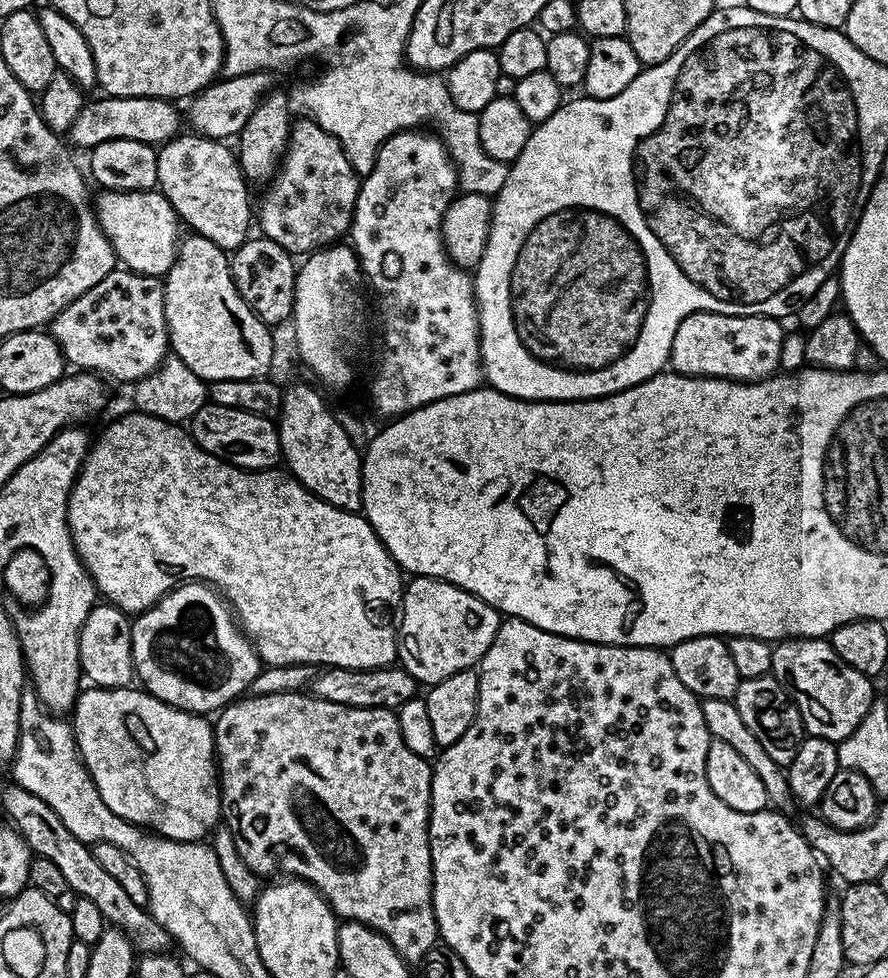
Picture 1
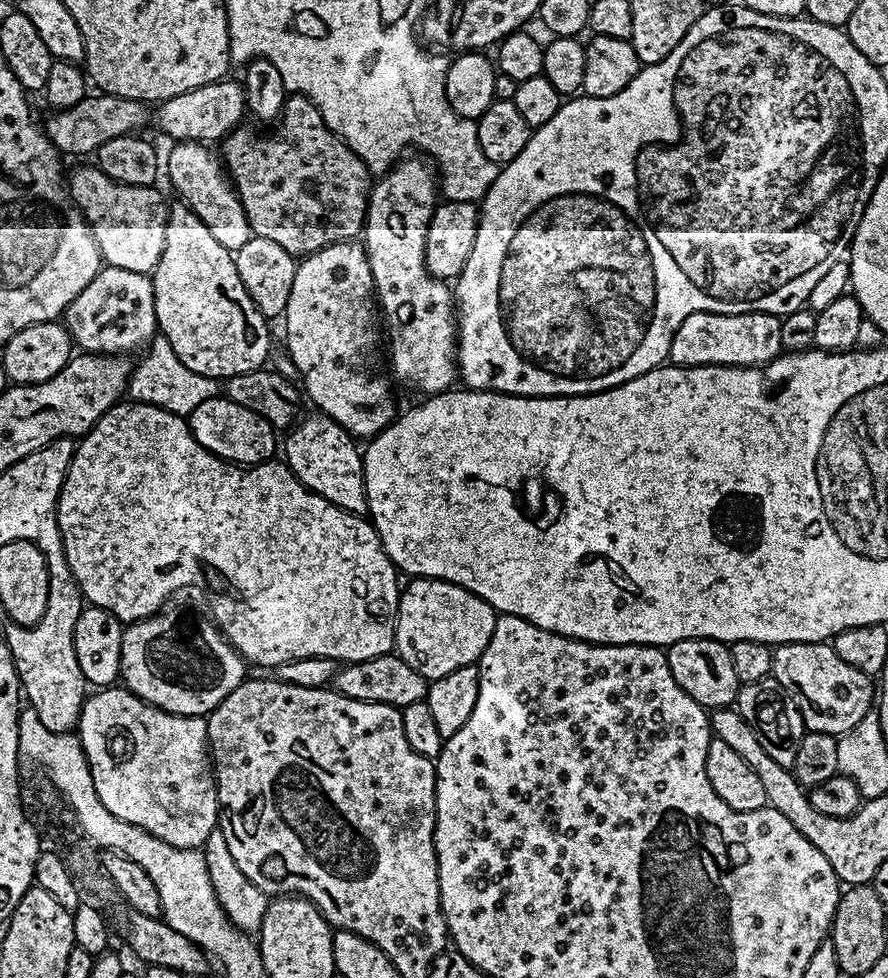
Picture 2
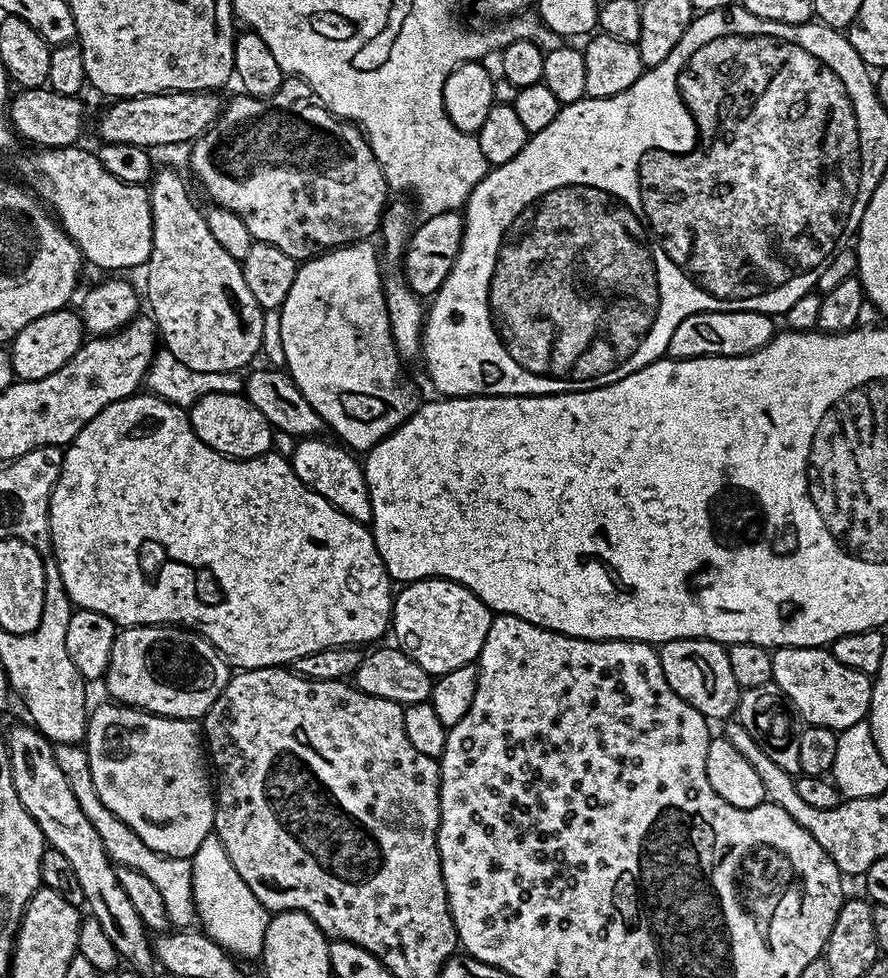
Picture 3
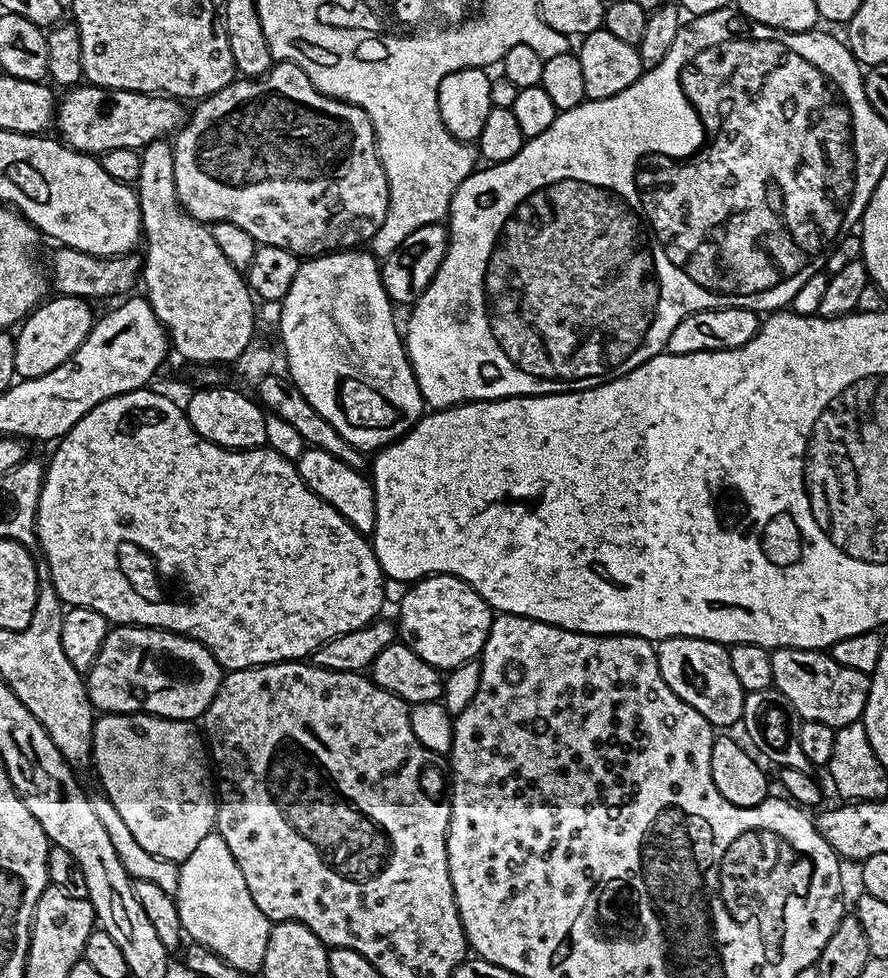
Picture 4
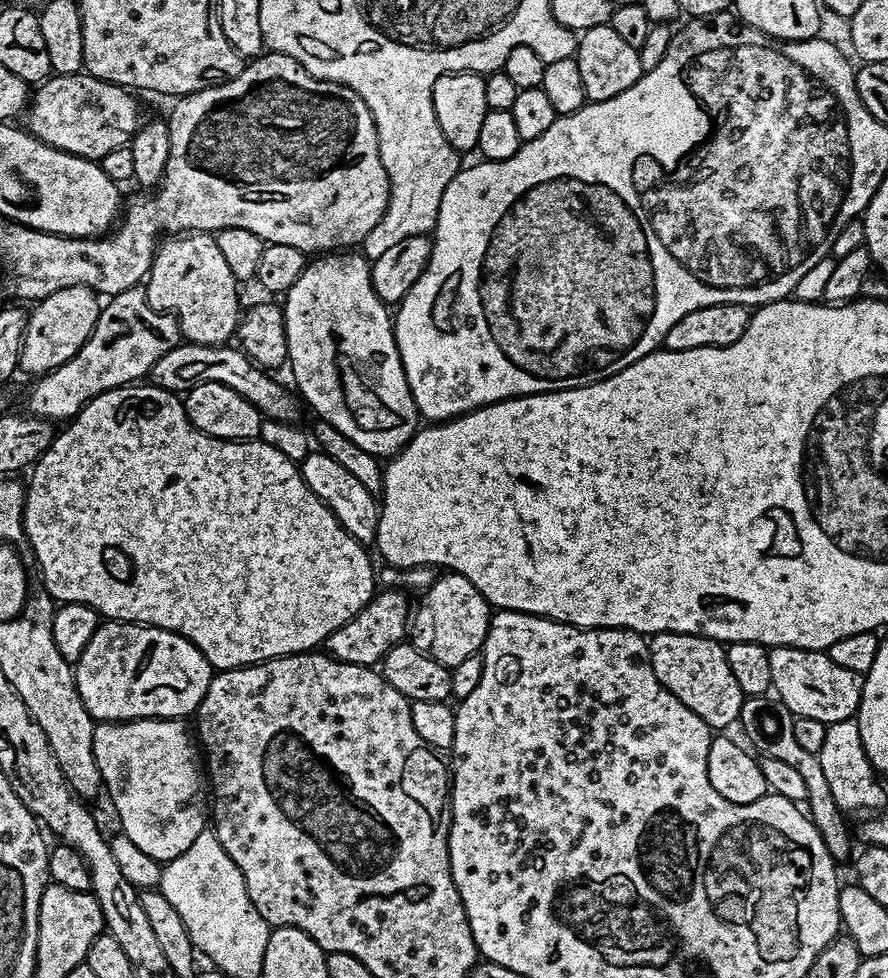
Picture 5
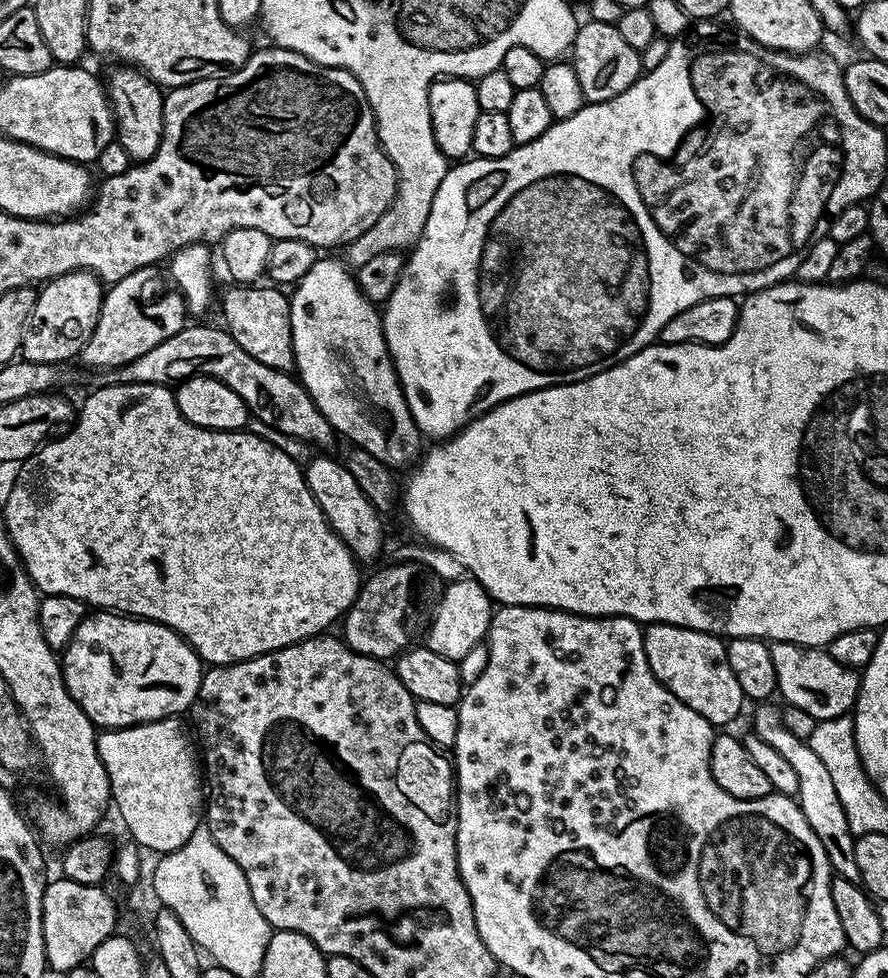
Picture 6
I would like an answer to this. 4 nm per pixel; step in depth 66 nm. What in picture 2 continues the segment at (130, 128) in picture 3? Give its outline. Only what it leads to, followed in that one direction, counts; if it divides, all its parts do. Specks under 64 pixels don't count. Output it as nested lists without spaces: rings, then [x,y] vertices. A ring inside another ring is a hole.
[[[223,78],[213,84],[198,86],[197,89],[190,90],[188,93],[178,94],[174,98],[163,101],[160,108],[154,112],[154,116],[160,119],[160,128],[169,136],[172,142],[220,142],[224,140],[229,132],[241,125],[243,116],[246,116],[246,101],[244,99],[244,89],[239,83],[236,84],[231,78]]]

